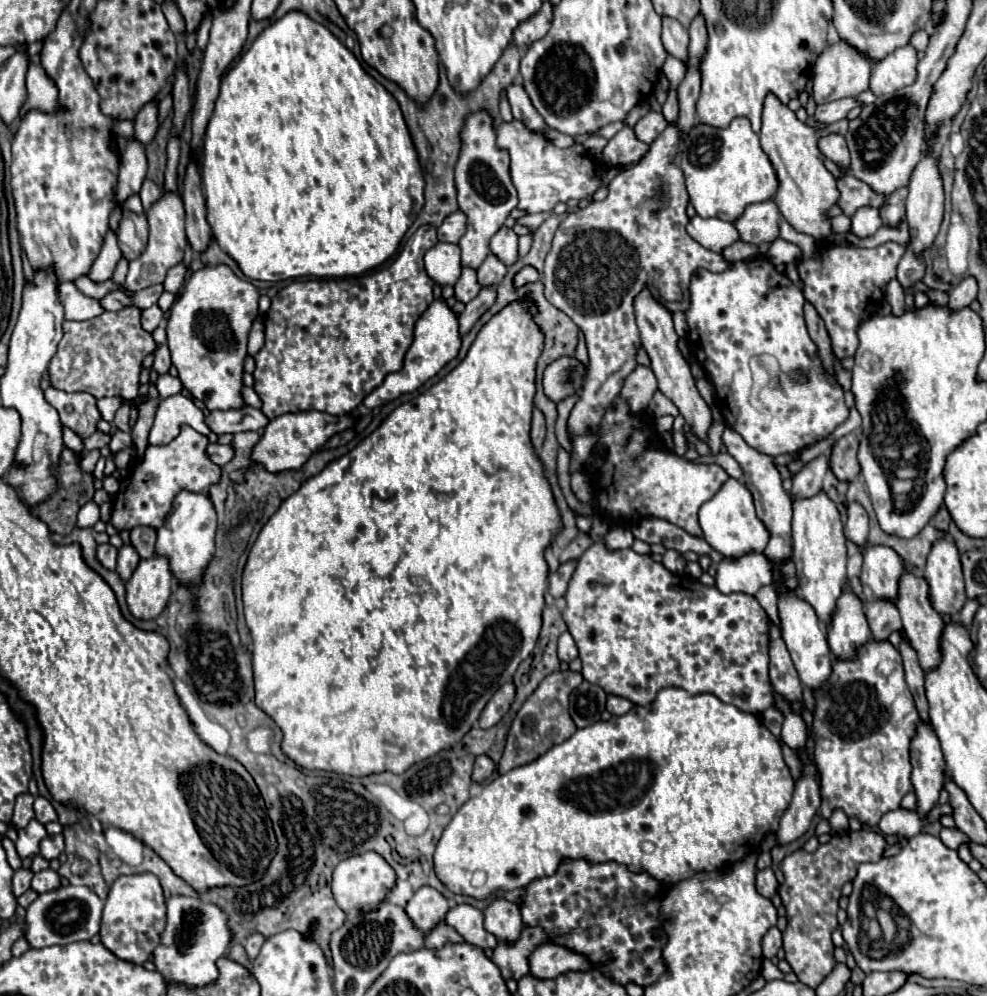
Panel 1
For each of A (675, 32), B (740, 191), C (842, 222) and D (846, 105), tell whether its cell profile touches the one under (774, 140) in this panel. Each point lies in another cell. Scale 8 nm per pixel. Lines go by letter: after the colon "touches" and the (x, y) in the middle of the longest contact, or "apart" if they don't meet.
A: apart
B: touches (770, 164)
C: touches (830, 225)
D: touches (836, 121)

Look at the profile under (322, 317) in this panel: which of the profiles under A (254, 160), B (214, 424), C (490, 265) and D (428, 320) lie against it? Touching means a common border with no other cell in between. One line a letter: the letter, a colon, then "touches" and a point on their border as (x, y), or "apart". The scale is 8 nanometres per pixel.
A: touches (332, 277)
B: touches (264, 415)
C: apart
D: touches (404, 356)

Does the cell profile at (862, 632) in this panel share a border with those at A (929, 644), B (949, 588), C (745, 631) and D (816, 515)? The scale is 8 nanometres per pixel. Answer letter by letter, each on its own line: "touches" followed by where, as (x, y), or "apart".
A: apart
B: apart
C: apart
D: touches (835, 605)

